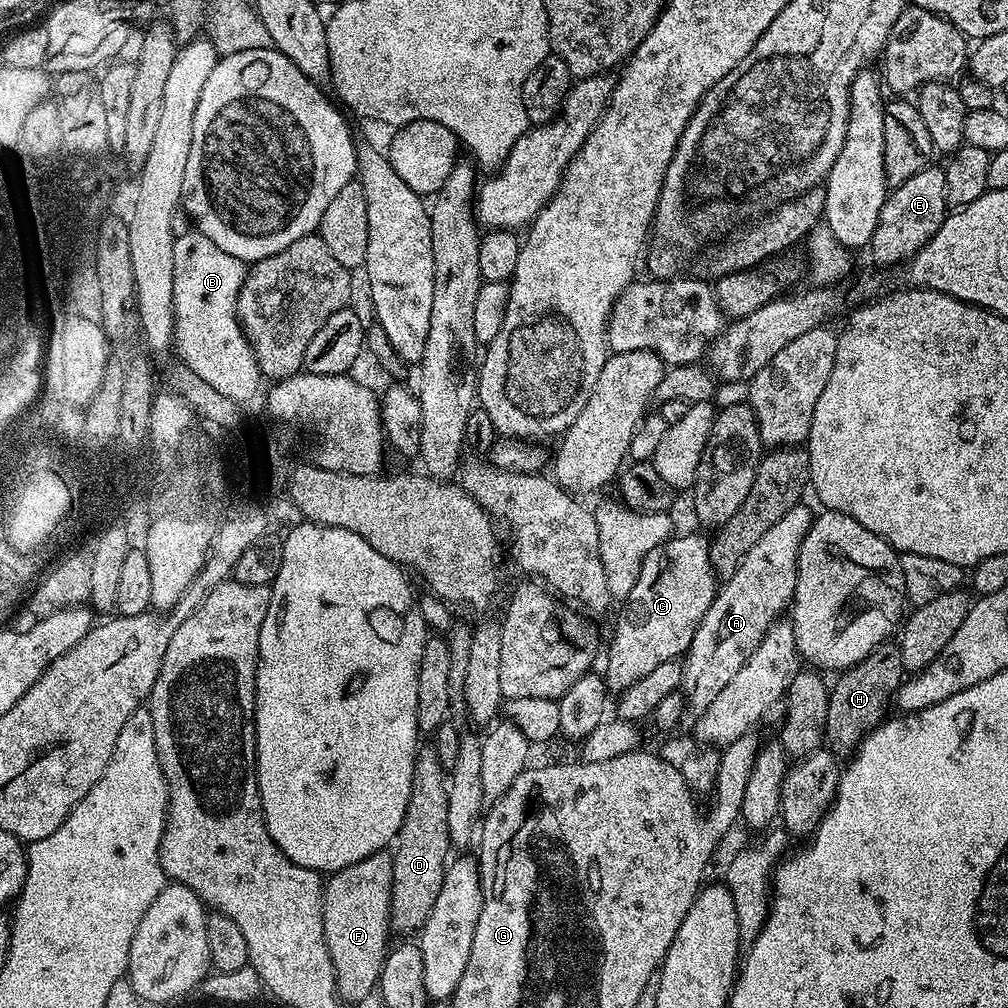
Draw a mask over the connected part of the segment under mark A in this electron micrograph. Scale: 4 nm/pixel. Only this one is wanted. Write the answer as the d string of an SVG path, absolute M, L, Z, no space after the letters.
M806 504L794 505L781 520L770 526L770 530L766 530L766 534L762 534L762 538L758 538L750 554L742 558L742 566L734 570L730 579L723 581L710 610L706 610L682 657L682 693L689 721L699 720L706 706L718 698L730 678L746 666L746 658L754 654L768 627L789 611L792 598L796 595L796 563L800 547L814 519L814 512Z

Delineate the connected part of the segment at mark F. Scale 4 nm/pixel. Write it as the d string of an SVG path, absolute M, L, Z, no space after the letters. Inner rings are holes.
M385 850L370 854L362 862L354 866L346 866L342 870L331 873L324 885L324 937L330 950L330 958L336 975L336 991L341 1001L356 1004L368 995L377 991L380 975L384 969L384 960L390 951L388 932L391 922L391 890L392 890L393 853Z

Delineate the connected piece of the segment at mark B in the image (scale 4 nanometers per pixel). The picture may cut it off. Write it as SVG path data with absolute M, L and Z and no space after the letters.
M195 230L179 233L173 239L172 249L176 263L174 352L202 382L214 386L218 394L237 402L254 399L262 383L260 367L236 317L238 294L246 275L245 261L226 254L226 250L218 250L210 238Z

